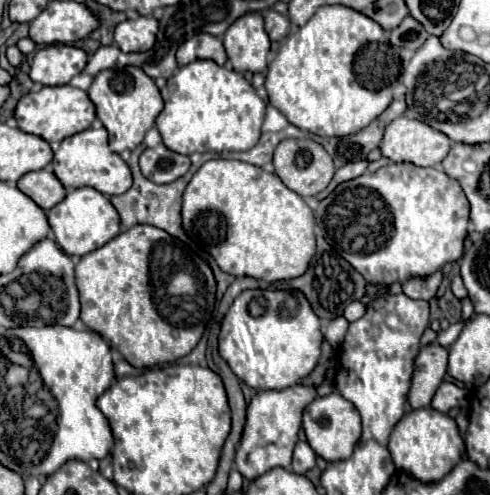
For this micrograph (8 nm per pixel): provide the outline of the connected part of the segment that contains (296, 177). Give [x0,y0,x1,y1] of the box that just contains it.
[273,138,335,198]

